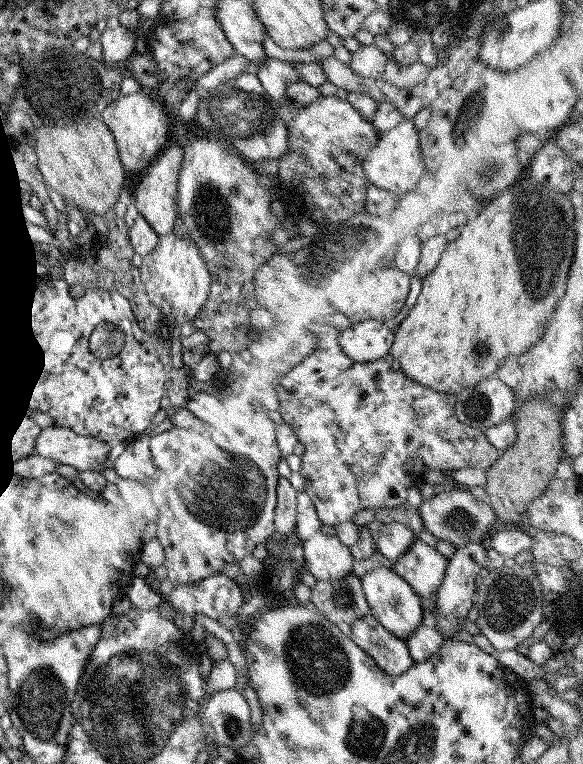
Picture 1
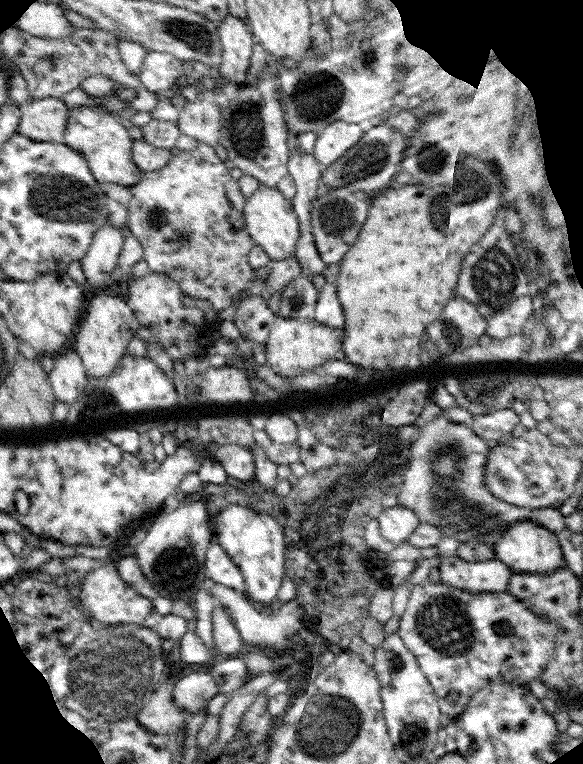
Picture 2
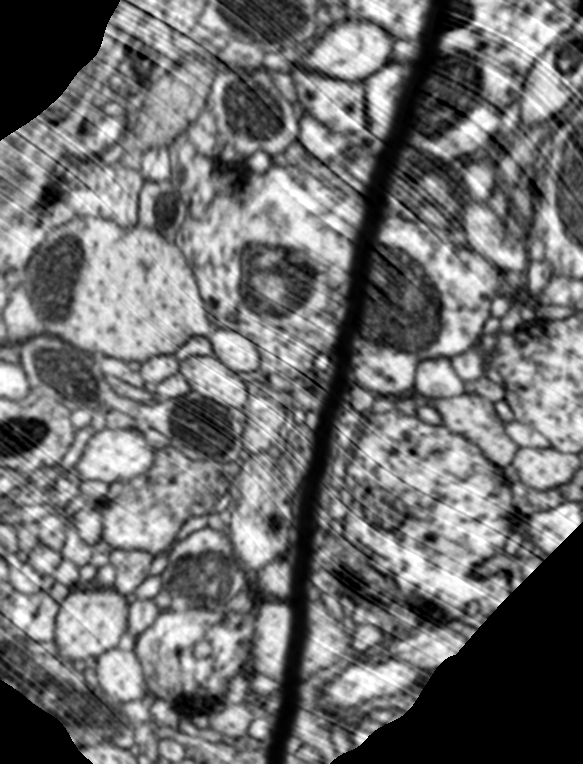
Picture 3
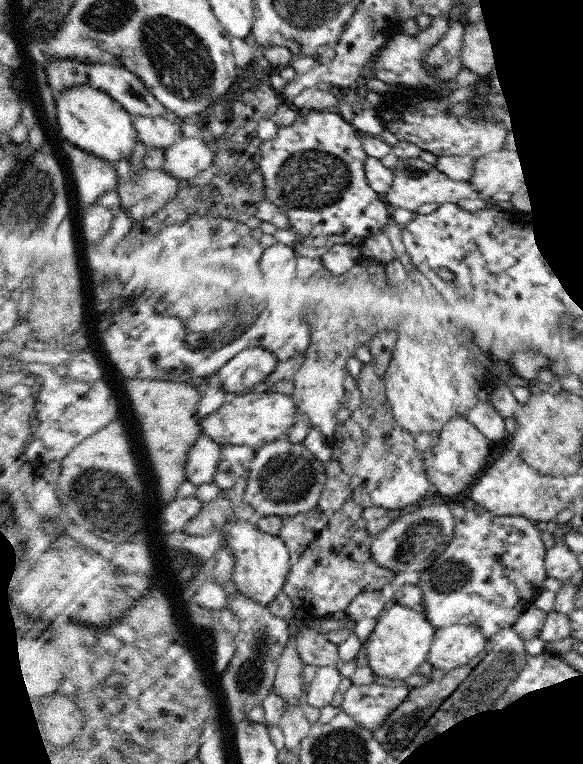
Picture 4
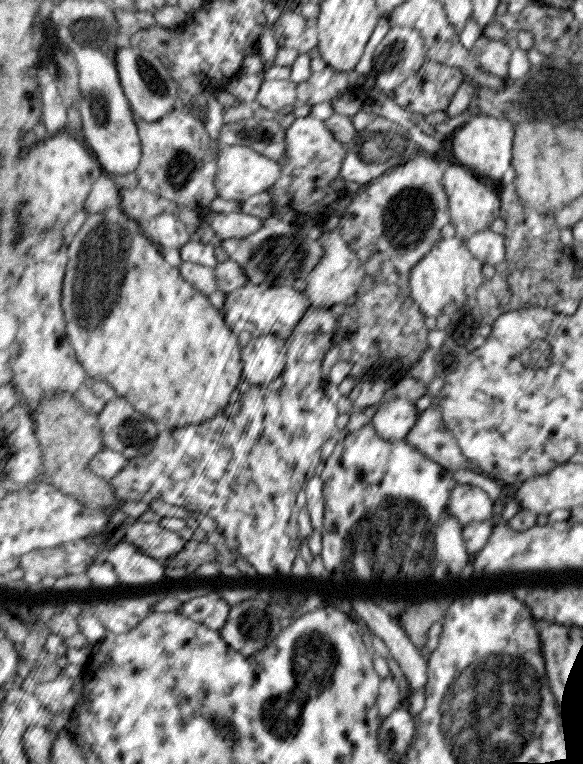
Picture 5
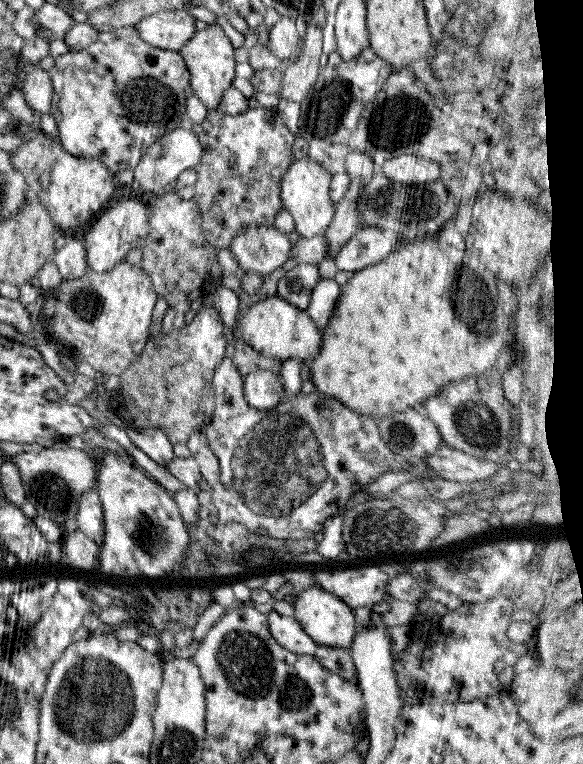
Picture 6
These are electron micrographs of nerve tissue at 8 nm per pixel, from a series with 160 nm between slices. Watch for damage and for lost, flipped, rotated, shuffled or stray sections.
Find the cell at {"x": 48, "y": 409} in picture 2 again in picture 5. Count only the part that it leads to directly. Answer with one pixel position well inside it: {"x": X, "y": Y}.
{"x": 550, "y": 165}

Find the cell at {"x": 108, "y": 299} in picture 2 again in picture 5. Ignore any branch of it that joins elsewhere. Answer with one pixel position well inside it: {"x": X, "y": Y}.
{"x": 470, "y": 205}

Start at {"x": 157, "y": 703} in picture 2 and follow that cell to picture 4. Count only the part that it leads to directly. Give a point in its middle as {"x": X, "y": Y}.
{"x": 478, "y": 56}

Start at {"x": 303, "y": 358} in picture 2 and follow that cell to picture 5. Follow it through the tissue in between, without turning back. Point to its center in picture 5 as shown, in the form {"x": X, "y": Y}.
{"x": 252, "y": 312}

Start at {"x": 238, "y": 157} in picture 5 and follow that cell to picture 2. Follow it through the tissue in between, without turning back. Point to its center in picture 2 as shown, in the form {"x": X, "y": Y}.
{"x": 271, "y": 220}

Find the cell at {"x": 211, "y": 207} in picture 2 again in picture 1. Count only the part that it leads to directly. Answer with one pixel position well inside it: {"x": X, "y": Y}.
{"x": 329, "y": 144}

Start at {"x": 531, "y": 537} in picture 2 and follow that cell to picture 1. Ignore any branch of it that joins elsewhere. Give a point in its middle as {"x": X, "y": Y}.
{"x": 391, "y": 601}

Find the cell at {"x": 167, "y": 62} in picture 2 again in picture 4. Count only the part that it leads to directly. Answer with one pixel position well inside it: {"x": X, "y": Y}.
{"x": 321, "y": 691}

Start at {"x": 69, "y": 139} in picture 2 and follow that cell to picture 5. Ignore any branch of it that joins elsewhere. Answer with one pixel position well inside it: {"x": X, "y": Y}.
{"x": 347, "y": 19}

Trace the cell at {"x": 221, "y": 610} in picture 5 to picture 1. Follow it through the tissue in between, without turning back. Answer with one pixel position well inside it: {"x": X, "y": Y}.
{"x": 428, "y": 639}

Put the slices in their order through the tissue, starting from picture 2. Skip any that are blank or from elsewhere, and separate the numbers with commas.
2, 6, 4, 3, 1, 5

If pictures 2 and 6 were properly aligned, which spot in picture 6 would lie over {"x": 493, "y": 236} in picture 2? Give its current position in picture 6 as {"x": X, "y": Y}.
{"x": 495, "y": 388}

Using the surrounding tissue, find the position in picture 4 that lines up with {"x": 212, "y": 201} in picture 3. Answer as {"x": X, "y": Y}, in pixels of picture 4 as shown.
{"x": 119, "y": 334}

